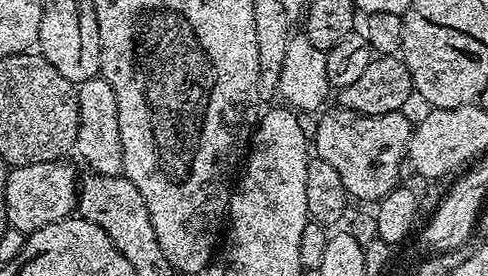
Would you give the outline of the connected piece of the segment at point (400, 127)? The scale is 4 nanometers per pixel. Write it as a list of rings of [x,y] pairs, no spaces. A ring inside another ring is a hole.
[[[326,109],[317,122],[317,131],[314,134],[312,131],[316,157],[327,160],[327,164],[339,172],[339,180],[343,180],[350,199],[357,201],[358,198],[361,204],[376,203],[402,181],[401,166],[403,170],[414,123],[409,122],[408,113],[400,110],[390,114],[360,114],[336,109]]]

